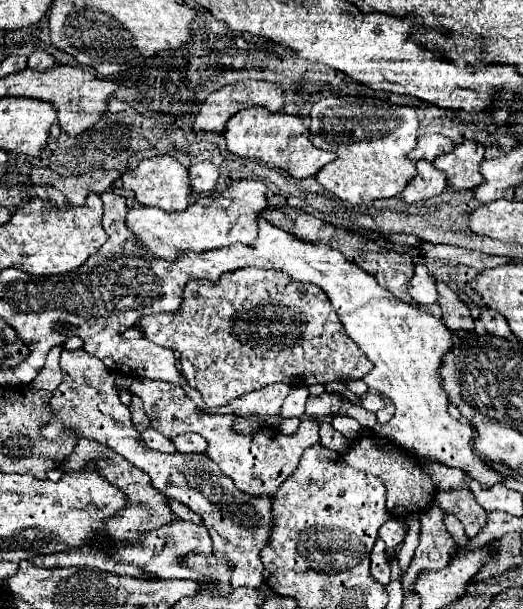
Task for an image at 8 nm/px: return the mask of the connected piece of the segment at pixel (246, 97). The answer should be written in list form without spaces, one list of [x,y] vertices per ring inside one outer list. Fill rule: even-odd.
[[[247,79],[239,87],[225,85],[219,91],[213,91],[207,101],[201,105],[193,131],[205,133],[223,133],[225,123],[235,113],[249,109],[249,107],[265,107],[271,111],[279,111],[283,107],[285,93],[267,81],[253,81]]]

